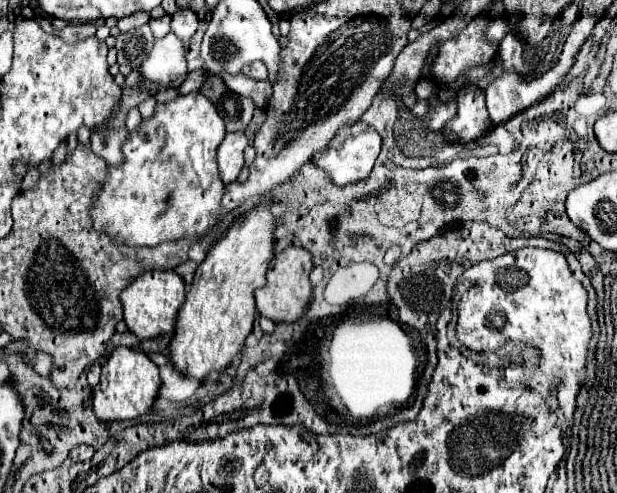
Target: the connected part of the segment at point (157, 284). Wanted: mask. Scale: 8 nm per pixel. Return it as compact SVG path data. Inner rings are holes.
M173 270L143 272L121 294L125 324L139 340L151 340L157 336L173 334L175 318L183 300L185 300L185 282Z

